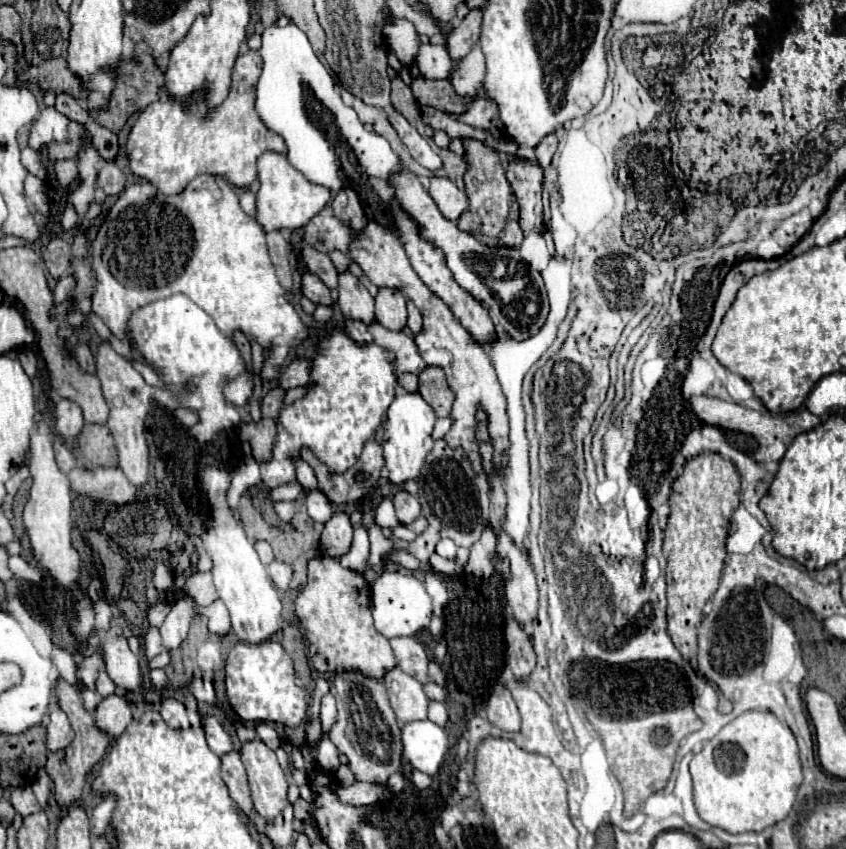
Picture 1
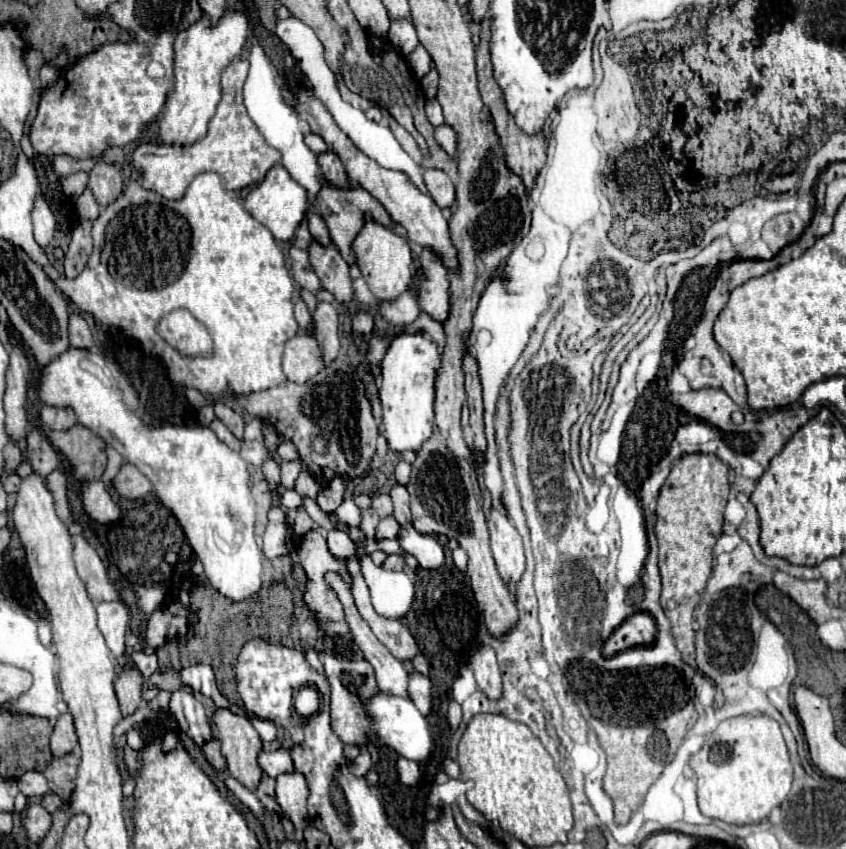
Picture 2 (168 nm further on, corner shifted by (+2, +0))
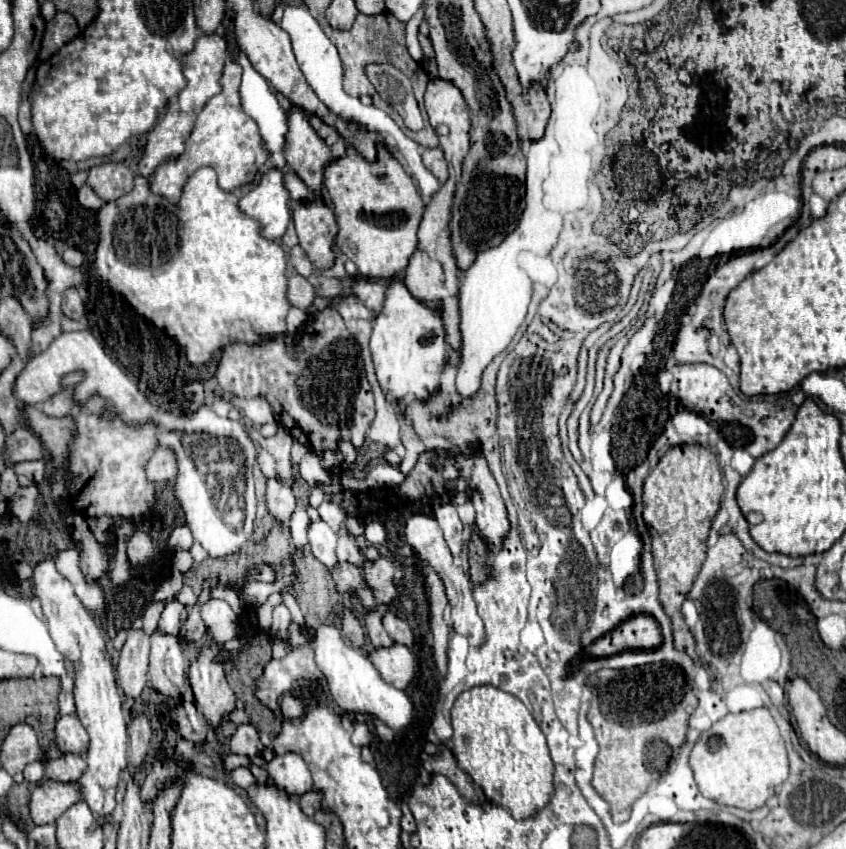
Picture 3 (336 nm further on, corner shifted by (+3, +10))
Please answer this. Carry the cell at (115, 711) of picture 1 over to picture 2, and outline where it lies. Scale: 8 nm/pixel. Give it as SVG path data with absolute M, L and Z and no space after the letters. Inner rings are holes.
M127 666L115 680L115 692L121 704L121 712L123 716L133 714L139 704L141 704L141 696L143 696L143 676L139 672L139 668L135 666Z

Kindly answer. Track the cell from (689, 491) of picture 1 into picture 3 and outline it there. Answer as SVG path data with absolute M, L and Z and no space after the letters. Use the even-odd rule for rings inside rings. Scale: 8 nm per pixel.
M684 444L670 448L658 462L658 466L644 480L644 522L652 536L652 556L660 584L660 604L672 620L674 644L678 650L696 656L694 636L688 630L682 616L682 602L690 592L704 556L706 540L710 534L712 518L720 508L720 496L724 492L722 474L716 454L698 444Z

